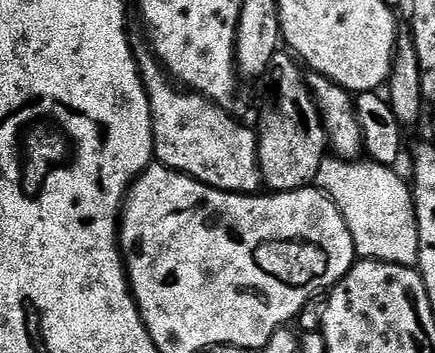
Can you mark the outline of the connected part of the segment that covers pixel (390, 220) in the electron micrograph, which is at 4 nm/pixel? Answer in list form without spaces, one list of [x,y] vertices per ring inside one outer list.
[[[326,158],[320,164],[315,183],[344,215],[351,247],[353,244],[361,257],[391,264],[415,265],[418,260],[418,230],[409,181],[405,177],[403,180],[395,172],[397,169],[387,164],[360,163]]]

